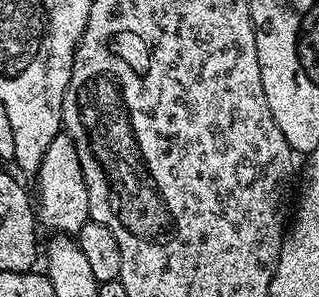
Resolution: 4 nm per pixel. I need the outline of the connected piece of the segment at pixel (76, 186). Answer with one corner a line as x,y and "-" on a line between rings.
59,131
49,142
49,150
45,150
45,158
37,173
39,179
39,196
37,192
37,216
52,229
55,234
78,234
81,226
85,226
91,215
89,210
89,190
85,182
85,174
81,174
81,158
77,158
77,146
73,146
73,138
66,131

